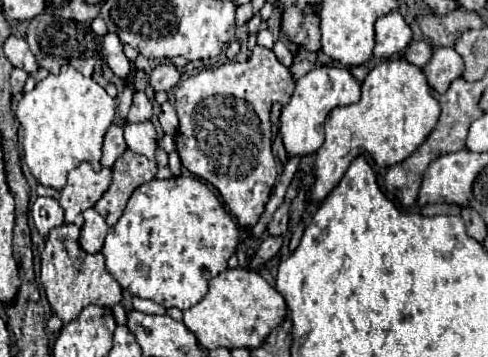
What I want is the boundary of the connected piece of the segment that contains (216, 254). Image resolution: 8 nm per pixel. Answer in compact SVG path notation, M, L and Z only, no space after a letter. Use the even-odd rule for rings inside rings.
M171 177L165 181L153 179L135 189L123 215L109 229L101 253L105 255L105 269L131 295L151 299L167 309L177 307L185 311L205 297L209 279L227 269L227 259L235 253L239 241L241 235L235 219L203 181L195 177Z

